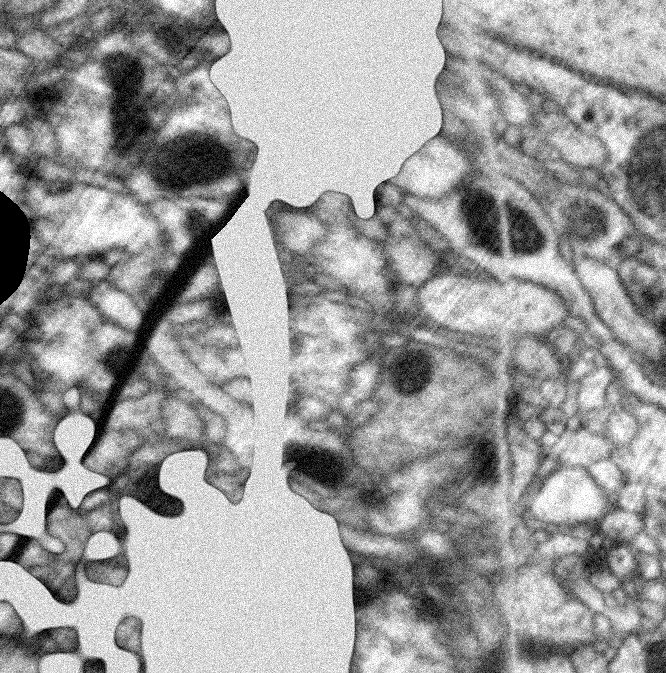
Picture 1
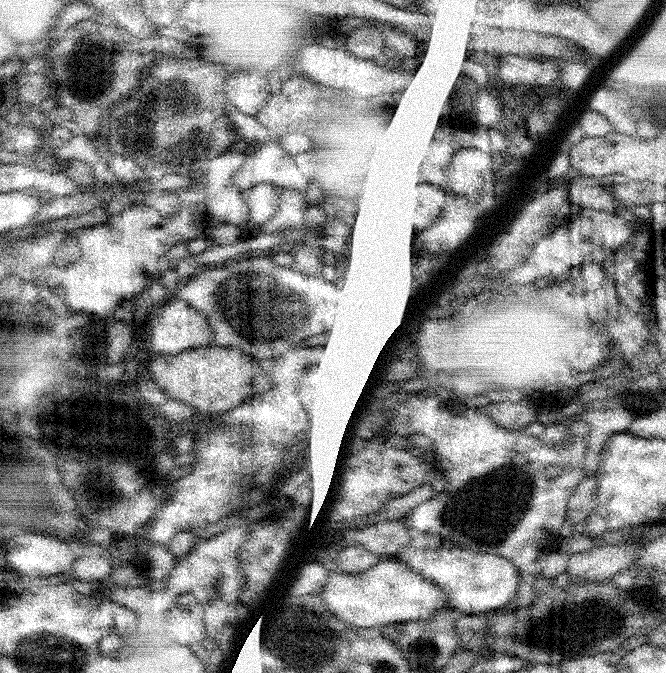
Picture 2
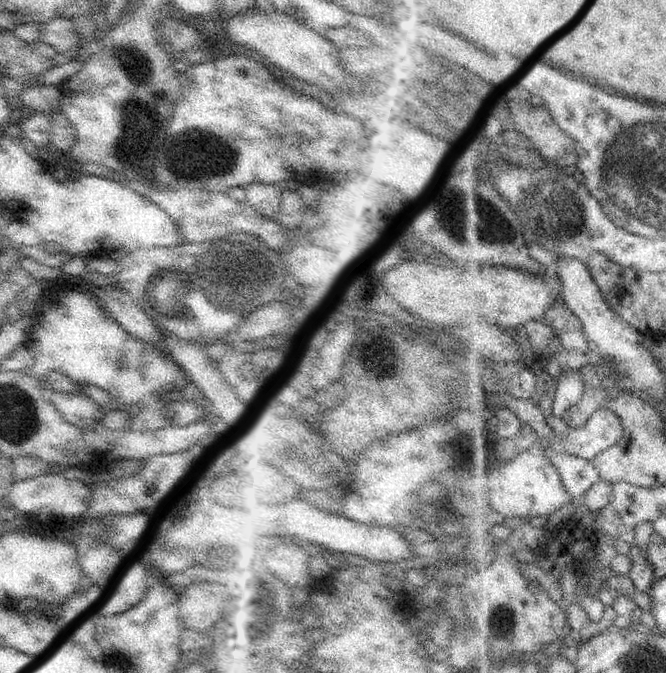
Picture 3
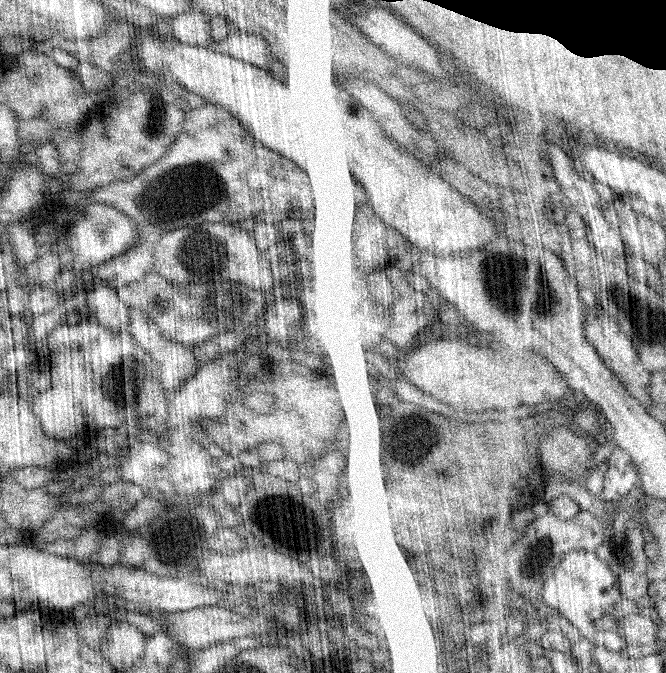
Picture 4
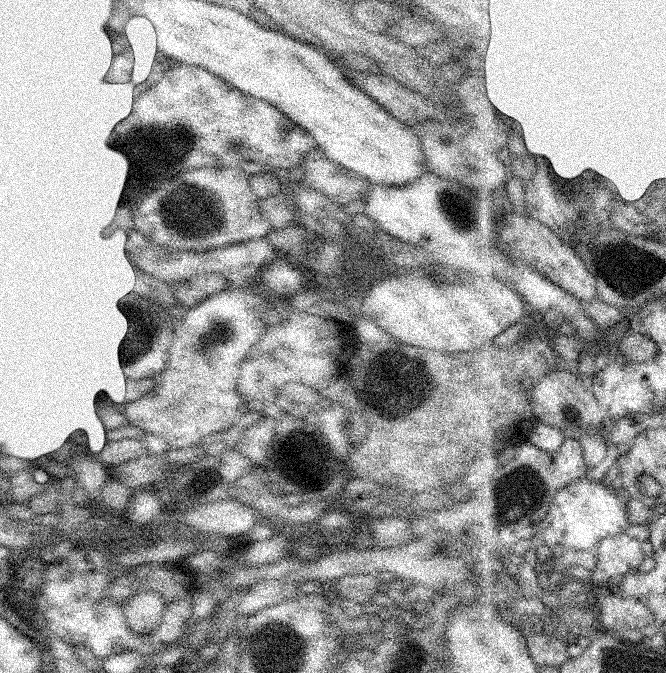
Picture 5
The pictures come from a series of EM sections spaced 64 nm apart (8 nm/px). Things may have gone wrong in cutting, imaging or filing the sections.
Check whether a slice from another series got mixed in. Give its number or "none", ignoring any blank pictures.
2

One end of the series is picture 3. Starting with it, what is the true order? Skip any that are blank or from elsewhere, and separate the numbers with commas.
3, 1, 4, 5

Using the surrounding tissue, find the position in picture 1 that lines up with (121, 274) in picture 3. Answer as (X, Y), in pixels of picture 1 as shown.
(120, 278)

